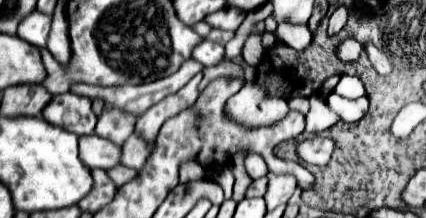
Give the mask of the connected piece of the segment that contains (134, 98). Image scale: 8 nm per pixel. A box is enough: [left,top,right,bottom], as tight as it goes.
[70,58,204,114]

